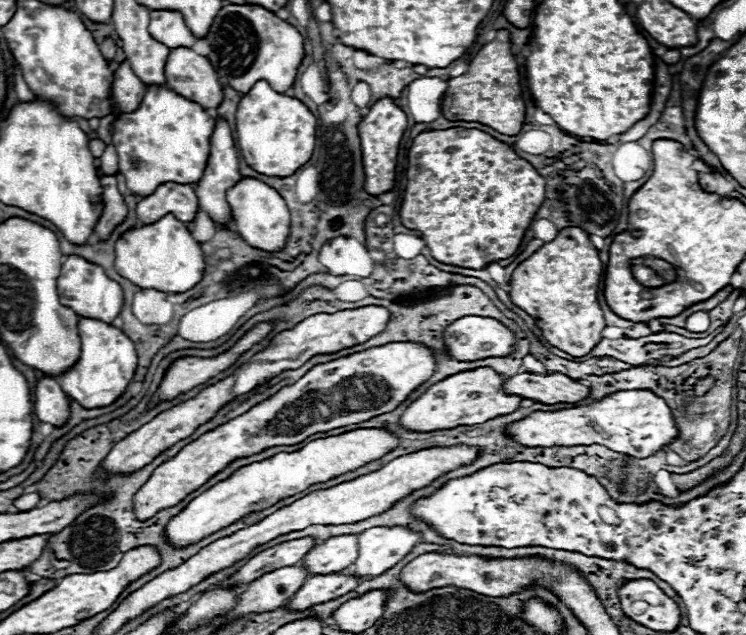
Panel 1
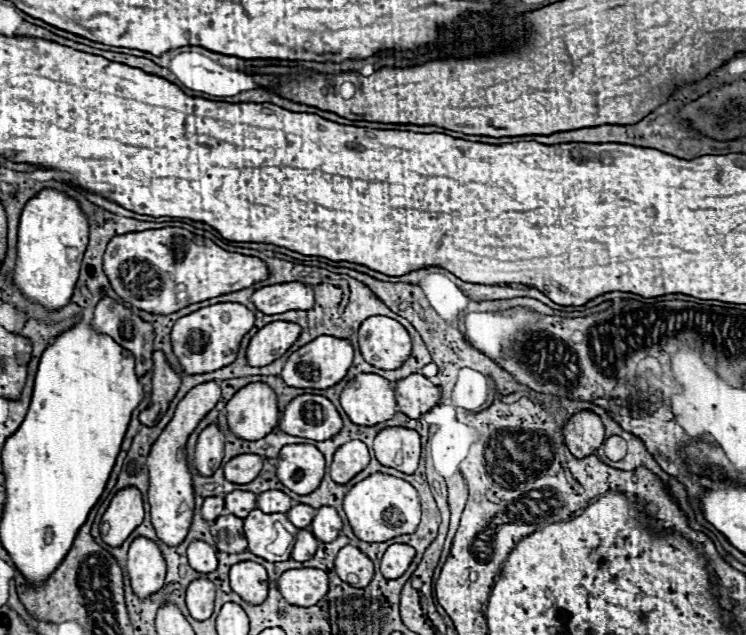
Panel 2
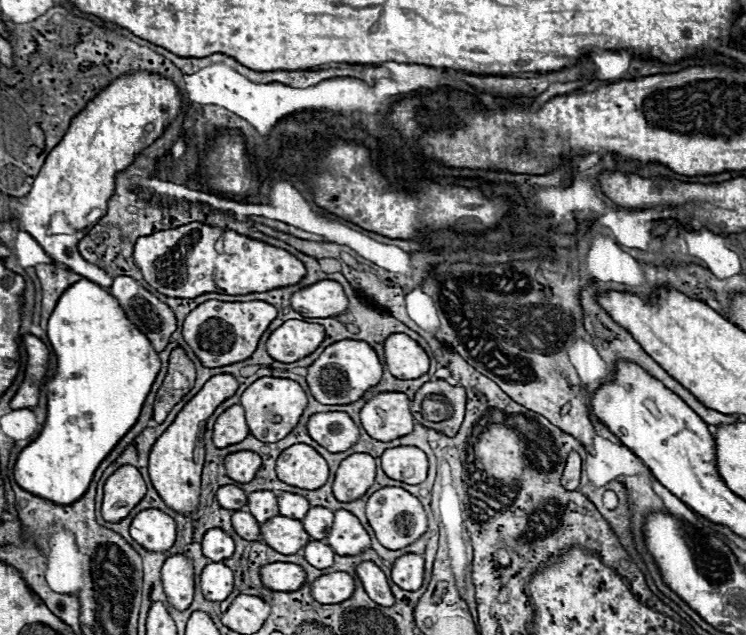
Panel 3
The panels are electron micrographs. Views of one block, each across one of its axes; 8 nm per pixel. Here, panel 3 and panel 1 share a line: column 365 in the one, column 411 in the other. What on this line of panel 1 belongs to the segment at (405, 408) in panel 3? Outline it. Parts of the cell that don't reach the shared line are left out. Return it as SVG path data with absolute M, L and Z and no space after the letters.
M476 368L458 372L434 386L430 386L412 406L402 414L402 426L418 432L446 430L456 426L472 426L482 424L484 420L492 420L496 416L512 414L520 408L522 398L504 392L504 376L494 372L492 368Z

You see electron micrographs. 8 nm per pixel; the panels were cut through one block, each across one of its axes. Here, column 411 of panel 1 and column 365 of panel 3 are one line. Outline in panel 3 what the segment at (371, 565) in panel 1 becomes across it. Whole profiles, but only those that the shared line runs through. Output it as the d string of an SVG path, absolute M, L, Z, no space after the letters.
M336 510L328 544L340 556L356 556L370 548L370 536L354 514L348 510Z

